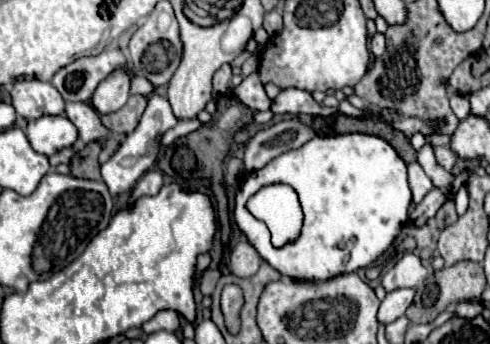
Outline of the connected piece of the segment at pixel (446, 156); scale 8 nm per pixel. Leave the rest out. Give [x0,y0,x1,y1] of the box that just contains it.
[435,149,455,171]

